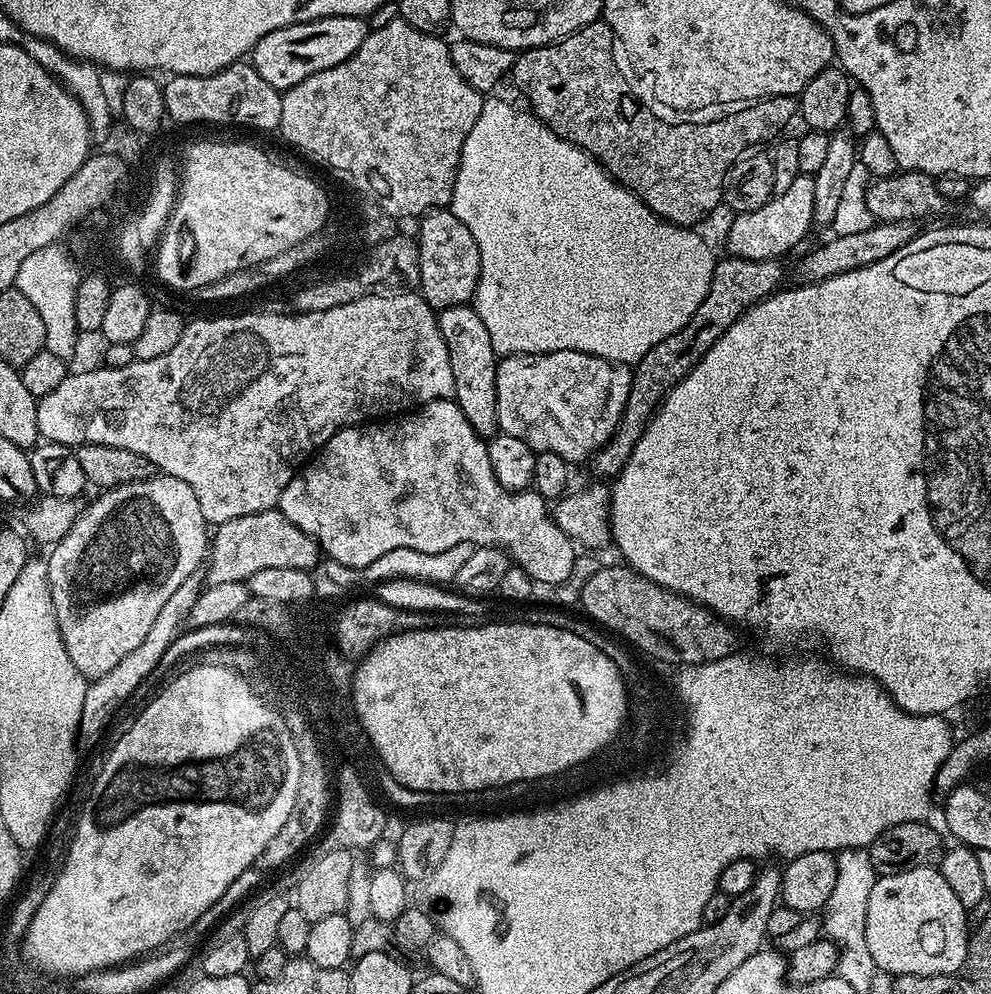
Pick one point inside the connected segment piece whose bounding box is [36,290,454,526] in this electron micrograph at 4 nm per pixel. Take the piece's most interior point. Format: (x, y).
(235, 410)

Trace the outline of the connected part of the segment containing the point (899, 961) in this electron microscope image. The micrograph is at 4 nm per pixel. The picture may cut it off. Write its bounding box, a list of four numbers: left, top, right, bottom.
[865,867,970,976]

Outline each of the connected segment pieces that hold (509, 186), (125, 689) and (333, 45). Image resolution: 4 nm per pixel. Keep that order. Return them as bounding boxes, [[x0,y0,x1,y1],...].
[[450,99,717,366],[79,574,202,737],[250,16,370,90]]

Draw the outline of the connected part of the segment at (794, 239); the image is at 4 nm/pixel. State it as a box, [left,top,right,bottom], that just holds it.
[728,174,814,260]

